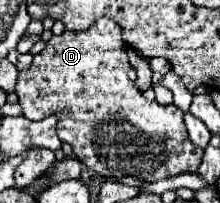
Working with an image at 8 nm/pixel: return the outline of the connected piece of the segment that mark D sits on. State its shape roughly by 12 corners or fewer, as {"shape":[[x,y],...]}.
{"shape":[[120,26],[52,36],[18,74],[30,120],[100,176],[196,172],[176,104],[128,78]]}

